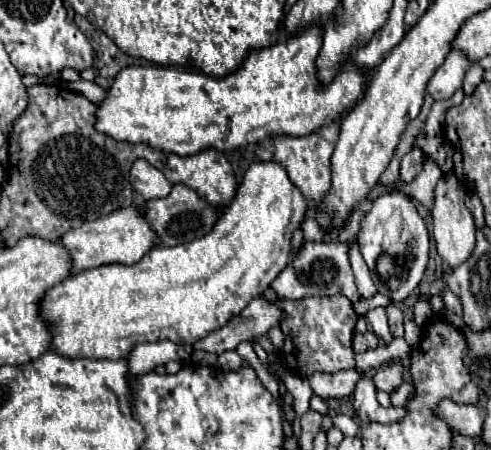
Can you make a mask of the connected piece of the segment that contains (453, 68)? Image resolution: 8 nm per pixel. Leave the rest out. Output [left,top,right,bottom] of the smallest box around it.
[427,51,471,101]

